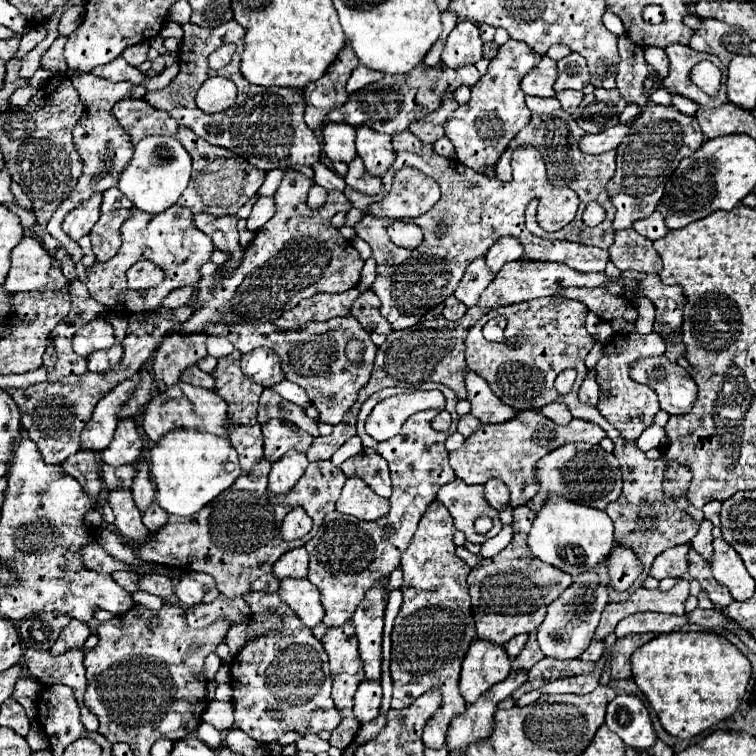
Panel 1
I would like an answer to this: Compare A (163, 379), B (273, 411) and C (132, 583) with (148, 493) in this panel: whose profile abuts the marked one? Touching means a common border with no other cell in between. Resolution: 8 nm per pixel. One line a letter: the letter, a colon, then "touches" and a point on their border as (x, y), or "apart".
A: apart
B: apart
C: apart

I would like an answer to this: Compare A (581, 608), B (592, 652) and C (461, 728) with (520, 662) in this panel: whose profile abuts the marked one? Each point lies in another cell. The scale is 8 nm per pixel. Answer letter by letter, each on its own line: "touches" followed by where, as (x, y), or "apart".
A: touches (538, 645)
B: apart
C: touches (519, 670)

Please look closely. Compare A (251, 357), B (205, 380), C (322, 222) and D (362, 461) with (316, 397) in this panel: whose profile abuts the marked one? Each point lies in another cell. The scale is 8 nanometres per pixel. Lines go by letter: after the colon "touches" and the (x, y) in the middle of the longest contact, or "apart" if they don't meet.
A: touches (274, 351)
B: apart
C: touches (249, 322)
D: apart

